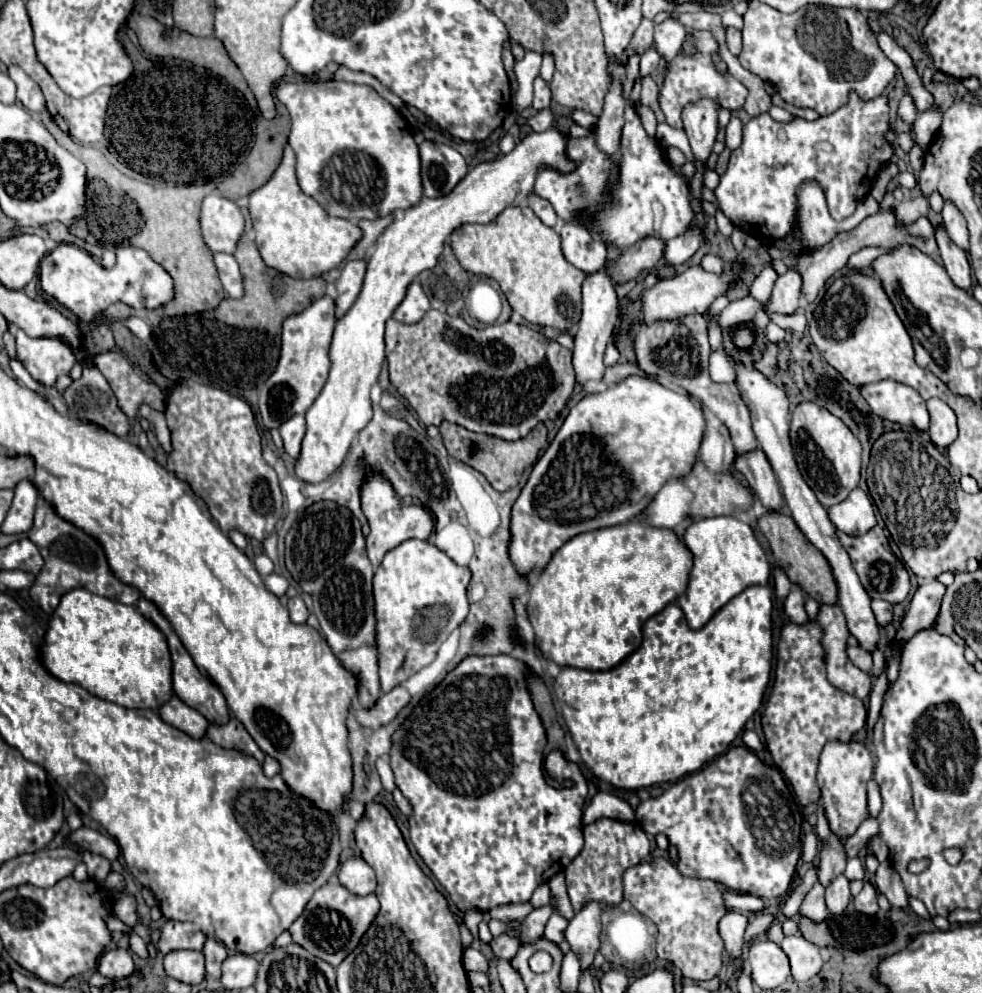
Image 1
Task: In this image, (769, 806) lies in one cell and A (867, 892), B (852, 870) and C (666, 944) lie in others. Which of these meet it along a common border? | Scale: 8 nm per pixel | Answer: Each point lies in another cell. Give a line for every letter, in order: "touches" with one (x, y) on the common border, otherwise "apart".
A: apart
B: apart
C: touches (696, 877)

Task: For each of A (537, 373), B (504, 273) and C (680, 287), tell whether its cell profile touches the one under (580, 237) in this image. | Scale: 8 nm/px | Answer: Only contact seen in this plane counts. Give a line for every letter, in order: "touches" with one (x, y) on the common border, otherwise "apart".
A: apart
B: touches (566, 258)
C: apart

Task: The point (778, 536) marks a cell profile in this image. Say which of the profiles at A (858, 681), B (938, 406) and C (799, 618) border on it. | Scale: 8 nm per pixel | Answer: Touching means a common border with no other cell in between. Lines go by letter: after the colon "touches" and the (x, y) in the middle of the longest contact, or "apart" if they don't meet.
A: touches (828, 603)
B: apart
C: touches (800, 588)

